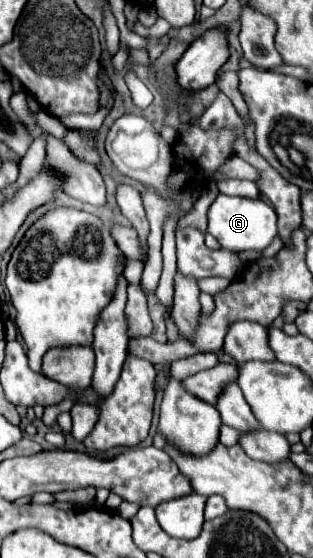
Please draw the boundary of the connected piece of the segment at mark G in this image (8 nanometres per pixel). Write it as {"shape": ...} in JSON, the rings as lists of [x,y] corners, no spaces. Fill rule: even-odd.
{"shape":[[[218,194],[218,198],[212,202],[208,210],[208,234],[216,236],[222,248],[232,252],[244,252],[244,250],[266,250],[274,236],[278,234],[276,226],[276,212],[272,206],[268,206],[264,200],[256,198],[240,198],[240,196],[226,196]]]}

